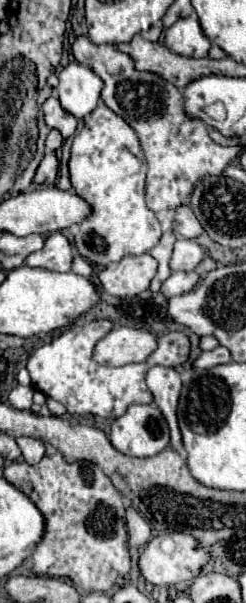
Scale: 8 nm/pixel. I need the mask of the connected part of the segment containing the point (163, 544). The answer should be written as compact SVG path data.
M167 531L161 533L157 537L153 537L143 553L139 555L139 571L145 577L145 581L153 583L153 585L167 585L167 587L175 587L177 583L185 583L195 579L201 569L209 563L211 553L199 545L199 541L187 533L179 533L179 531Z

